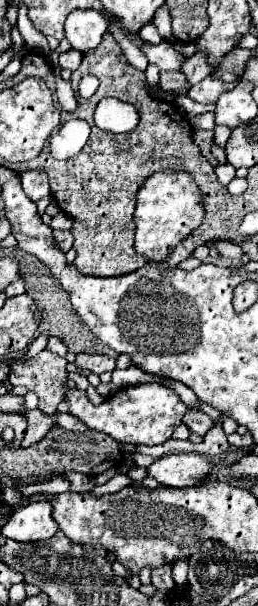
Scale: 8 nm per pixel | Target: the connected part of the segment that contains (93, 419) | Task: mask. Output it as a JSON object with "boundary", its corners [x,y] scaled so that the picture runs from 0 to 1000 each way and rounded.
{"boundary":[[[585,632],[585,635],[531,635],[531,639],[484,639],[446,645],[422,658],[407,658],[384,672],[353,668],[329,645],[267,642],[252,649],[252,658],[267,662],[267,682],[291,688],[314,688],[353,708],[391,711],[461,731],[640,731],[663,724],[686,701],[702,701],[702,688],[725,678],[725,668],[702,662],[702,655],[647,635]]]}

